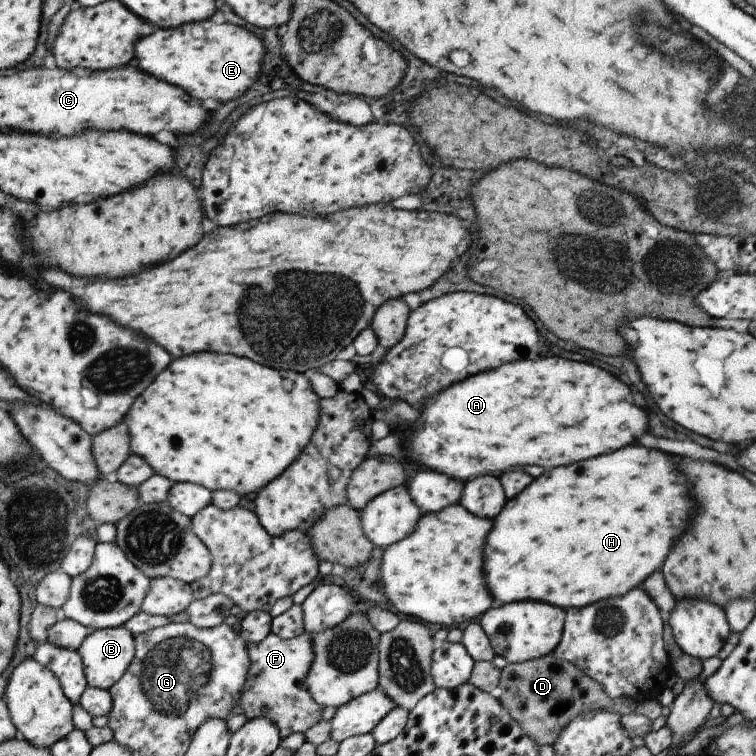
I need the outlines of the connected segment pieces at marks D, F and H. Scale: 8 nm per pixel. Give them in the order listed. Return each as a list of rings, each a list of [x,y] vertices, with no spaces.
[[[553,653],[546,654],[545,656],[540,656],[536,659],[531,659],[520,663],[507,663],[499,671],[499,682],[497,686],[497,691],[495,692],[501,706],[507,708],[509,716],[519,724],[521,732],[525,736],[529,736],[534,744],[552,745],[555,736],[569,724],[572,720],[575,720],[577,716],[581,714],[593,714],[593,712],[612,712],[612,699],[601,690],[601,686],[591,680],[589,676],[585,676],[575,664],[567,660],[560,658],[555,658]]]
[[[269,633],[261,642],[246,643],[249,668],[243,694],[239,696],[239,708],[246,720],[269,719],[278,728],[281,740],[289,734],[303,734],[308,728],[321,720],[323,706],[311,698],[307,692],[307,672],[313,662],[311,636],[301,633],[299,636],[282,639]]]
[[[623,446],[611,454],[601,454],[589,460],[583,460],[579,464],[569,464],[569,466],[559,466],[553,468],[545,474],[541,474],[539,478],[535,478],[527,488],[523,488],[517,496],[513,496],[511,500],[505,502],[503,510],[499,512],[499,516],[493,518],[493,526],[491,532],[485,536],[485,544],[483,544],[483,580],[487,584],[487,590],[491,592],[492,606],[497,606],[497,602],[501,605],[507,602],[519,602],[522,600],[543,601],[544,603],[555,605],[563,610],[568,608],[581,608],[588,604],[598,603],[599,600],[610,598],[619,598],[625,592],[629,592],[631,588],[640,587],[641,580],[651,576],[651,572],[659,572],[657,570],[663,562],[663,556],[667,554],[673,538],[677,538],[685,524],[687,524],[687,516],[691,510],[691,502],[687,496],[687,486],[677,482],[677,474],[673,472],[673,464],[669,462],[667,456],[663,456],[657,450],[647,450],[643,446]]]

